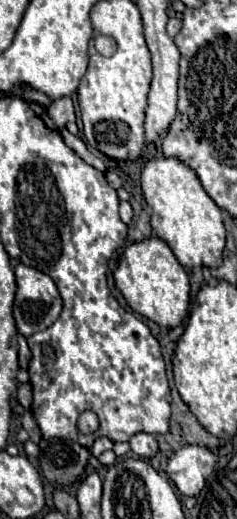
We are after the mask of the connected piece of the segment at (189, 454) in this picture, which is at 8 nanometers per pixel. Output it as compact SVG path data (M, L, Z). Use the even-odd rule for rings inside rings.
M185 445L175 451L167 465L167 477L177 485L181 495L199 495L207 477L217 465L217 455L203 445Z

